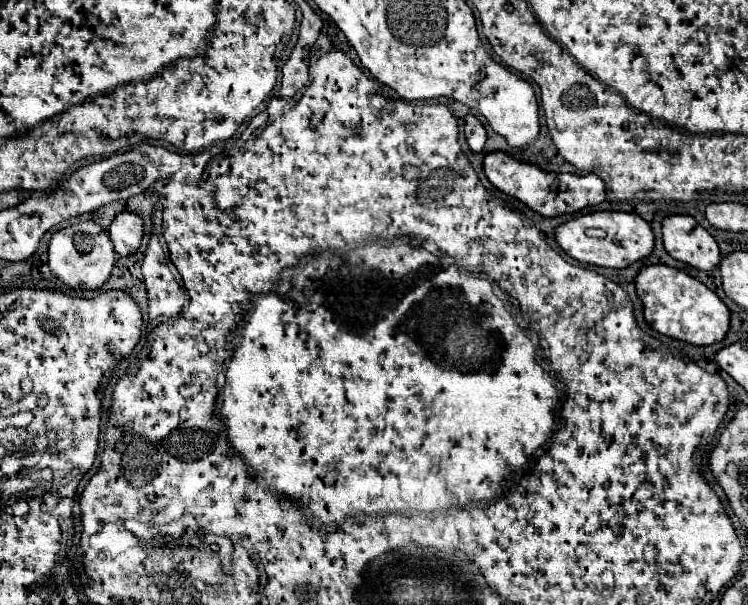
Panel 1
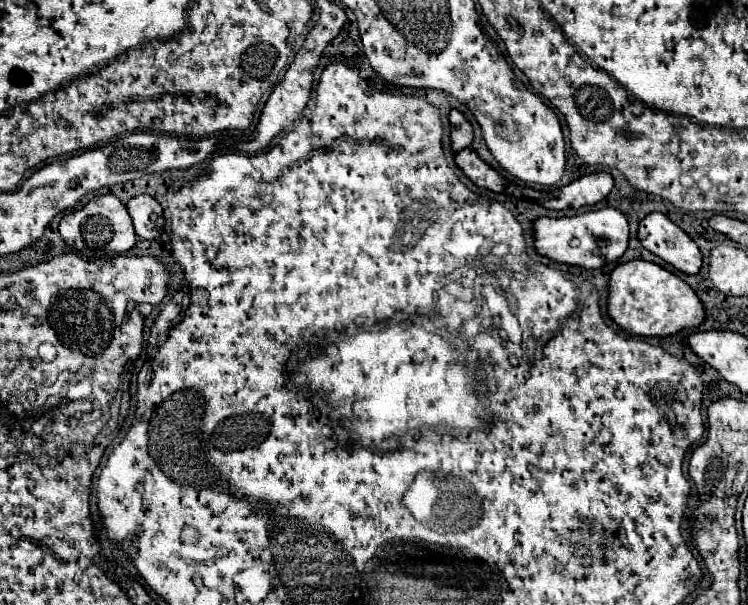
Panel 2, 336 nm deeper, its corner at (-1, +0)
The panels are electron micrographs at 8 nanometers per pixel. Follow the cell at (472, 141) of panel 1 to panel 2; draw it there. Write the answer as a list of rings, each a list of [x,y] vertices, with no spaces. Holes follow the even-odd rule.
[[[451,109],[451,147],[453,151],[461,151],[473,143],[473,125],[459,109]]]

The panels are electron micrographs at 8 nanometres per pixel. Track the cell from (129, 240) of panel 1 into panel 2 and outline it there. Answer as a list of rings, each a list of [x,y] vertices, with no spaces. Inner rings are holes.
[[[139,195],[129,199],[127,211],[133,219],[133,227],[139,239],[157,239],[161,235],[165,225],[163,209],[151,195]]]

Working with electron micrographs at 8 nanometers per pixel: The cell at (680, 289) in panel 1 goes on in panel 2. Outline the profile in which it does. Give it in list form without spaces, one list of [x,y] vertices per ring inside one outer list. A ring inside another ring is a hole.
[[[651,261],[619,263],[609,281],[609,315],[629,335],[669,337],[681,329],[695,329],[705,321],[697,293],[677,275]]]

